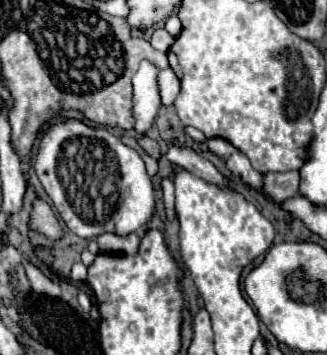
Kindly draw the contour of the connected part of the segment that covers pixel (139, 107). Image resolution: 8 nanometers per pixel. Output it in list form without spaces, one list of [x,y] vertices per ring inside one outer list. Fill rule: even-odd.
[[[143,61],[139,71],[133,77],[133,113],[135,113],[135,129],[145,135],[147,129],[153,125],[153,117],[161,107],[159,89],[157,89],[157,73],[159,69],[153,67],[149,61]]]

